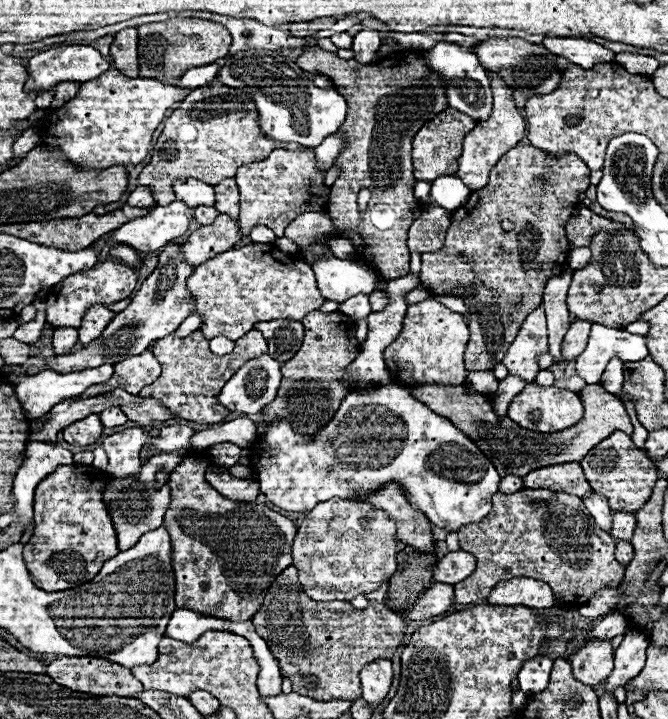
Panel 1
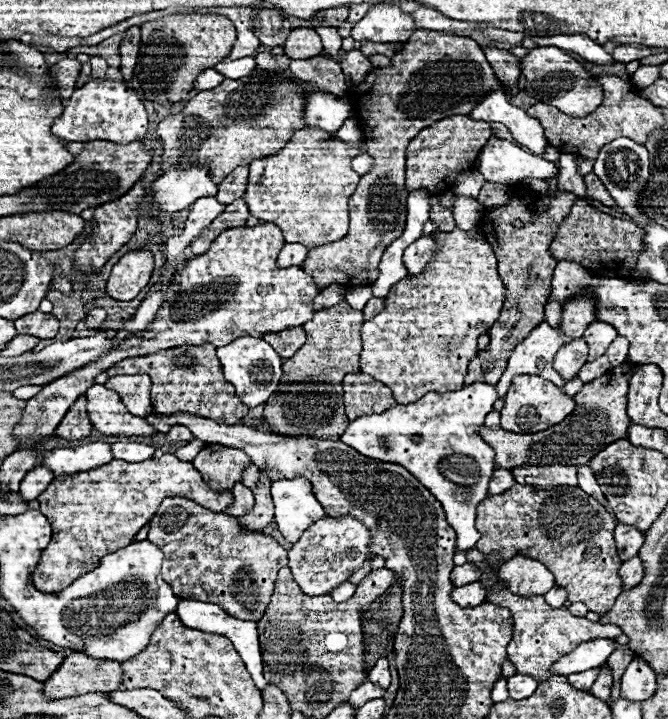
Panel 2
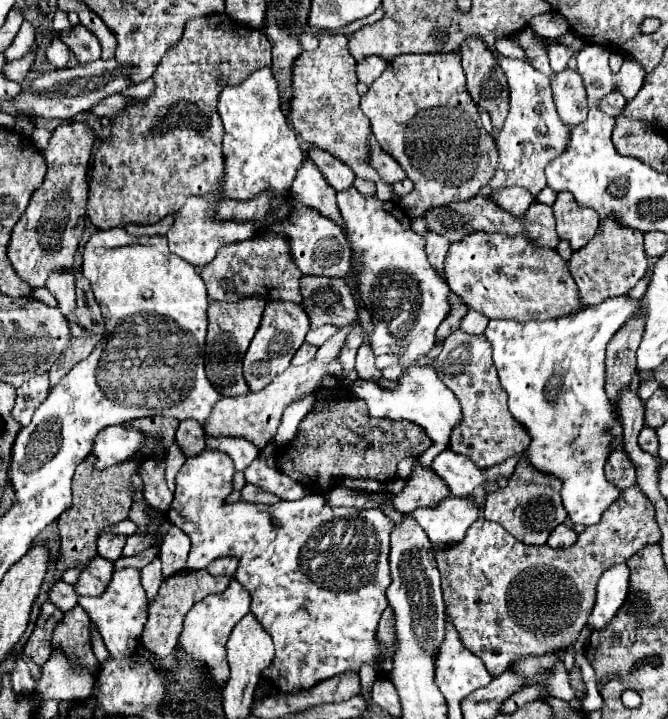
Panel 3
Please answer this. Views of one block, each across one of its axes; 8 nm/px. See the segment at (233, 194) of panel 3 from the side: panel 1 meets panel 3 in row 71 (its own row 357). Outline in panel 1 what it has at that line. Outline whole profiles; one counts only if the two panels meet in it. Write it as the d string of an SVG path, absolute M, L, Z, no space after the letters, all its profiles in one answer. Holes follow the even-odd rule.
M262 354L252 362L246 362L216 394L216 400L230 412L240 414L260 414L280 388L280 362Z

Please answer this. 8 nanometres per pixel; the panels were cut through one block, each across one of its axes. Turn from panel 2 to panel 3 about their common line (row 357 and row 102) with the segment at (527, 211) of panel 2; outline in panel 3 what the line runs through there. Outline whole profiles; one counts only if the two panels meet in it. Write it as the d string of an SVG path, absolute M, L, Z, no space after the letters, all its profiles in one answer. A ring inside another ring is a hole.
M480 36L466 38L460 46L460 56L462 56L466 80L468 80L468 92L472 94L478 108L484 108L490 112L494 132L500 132L500 128L508 116L508 108L510 108L510 92L508 92L508 80L506 80L504 70L500 68L494 52L484 44L484 40Z

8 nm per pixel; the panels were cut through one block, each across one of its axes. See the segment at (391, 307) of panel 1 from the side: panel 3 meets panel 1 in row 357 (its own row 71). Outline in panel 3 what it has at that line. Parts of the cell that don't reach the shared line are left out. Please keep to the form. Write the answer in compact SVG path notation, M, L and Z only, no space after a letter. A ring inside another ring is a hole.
M368 56L366 60L356 64L356 72L358 72L358 80L364 82L366 86L372 86L374 80L384 72L386 68L386 60L382 56Z

